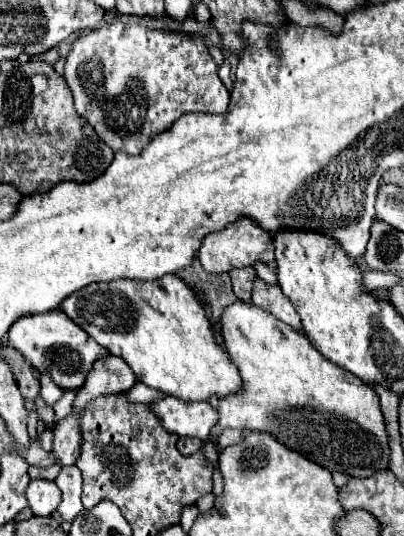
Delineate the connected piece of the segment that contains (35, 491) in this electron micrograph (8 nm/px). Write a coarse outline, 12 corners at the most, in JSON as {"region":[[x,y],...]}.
{"region":[[32,479],[26,499],[34,515],[58,509],[60,489],[54,481]]}

